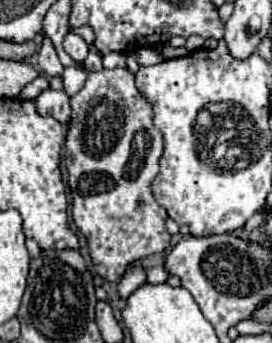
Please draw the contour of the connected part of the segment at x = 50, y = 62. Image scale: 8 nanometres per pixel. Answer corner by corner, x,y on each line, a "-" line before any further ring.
43,36
43,44
39,50
39,66
49,76
61,76
63,74
63,64
59,62
59,56
57,56
49,36

